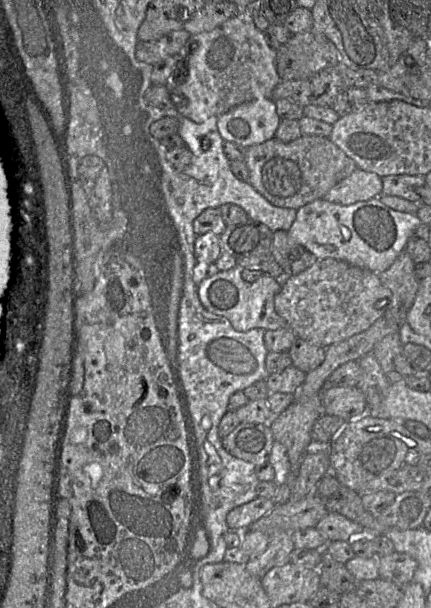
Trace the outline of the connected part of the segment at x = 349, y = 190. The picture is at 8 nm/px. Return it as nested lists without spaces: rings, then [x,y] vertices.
[[[357,168],[323,198],[336,204],[351,205],[383,195],[382,188],[382,178],[379,175]]]

